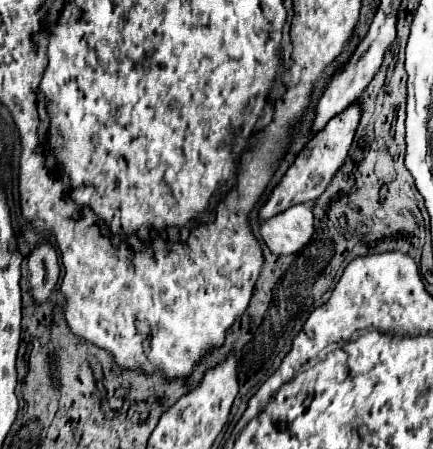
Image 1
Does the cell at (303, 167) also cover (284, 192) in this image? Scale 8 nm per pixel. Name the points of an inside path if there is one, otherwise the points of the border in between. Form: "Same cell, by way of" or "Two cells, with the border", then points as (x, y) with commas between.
Same cell, by way of (299, 184)

